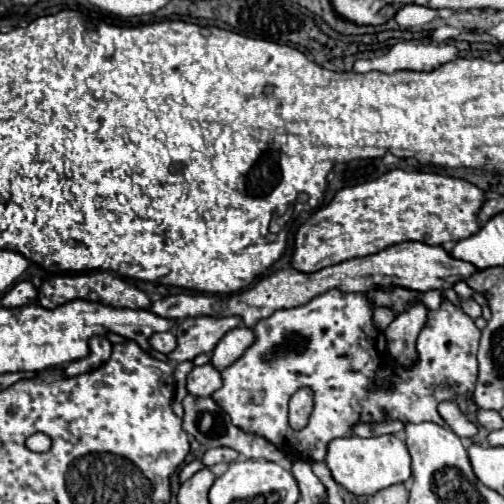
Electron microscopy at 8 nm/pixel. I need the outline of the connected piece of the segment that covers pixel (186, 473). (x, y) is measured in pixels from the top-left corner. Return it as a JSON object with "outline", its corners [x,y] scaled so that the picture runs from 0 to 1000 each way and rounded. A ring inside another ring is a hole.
{"outline":[[[387,913],[375,921],[369,921],[355,937],[357,958],[367,956],[373,952],[373,948],[379,948],[389,937],[393,937],[393,933],[399,933],[407,927],[409,925],[405,925],[397,913]]]}

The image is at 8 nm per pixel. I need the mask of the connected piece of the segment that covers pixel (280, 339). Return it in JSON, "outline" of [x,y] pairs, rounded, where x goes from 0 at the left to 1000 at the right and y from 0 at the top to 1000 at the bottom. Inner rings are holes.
{"outline":[[[671,575],[643,579],[619,591],[603,607],[552,615],[536,631],[516,635],[504,651],[508,679],[452,730],[440,734],[440,770],[421,786],[433,794],[437,810],[460,829],[460,841],[480,849],[484,857],[512,861],[536,873],[552,893],[611,913],[635,917],[647,905],[647,881],[671,865],[694,865],[698,845],[706,837],[742,837],[758,833],[758,813],[774,821],[782,833],[798,837],[861,837],[881,841],[869,825],[865,806],[877,794],[905,794],[921,821],[944,837],[944,802],[933,790],[940,774],[940,754],[948,750],[948,718],[944,694],[952,675],[952,655],[940,635],[925,627],[897,599],[877,599],[873,615],[853,619],[841,655],[829,667],[829,714],[817,730],[798,730],[786,714],[774,710],[766,694],[766,671],[738,643],[738,611],[730,591],[718,583],[687,583]],[[611,766],[623,774],[623,813],[611,829],[611,841],[599,853],[579,853],[571,833],[571,794],[591,770]]]}

